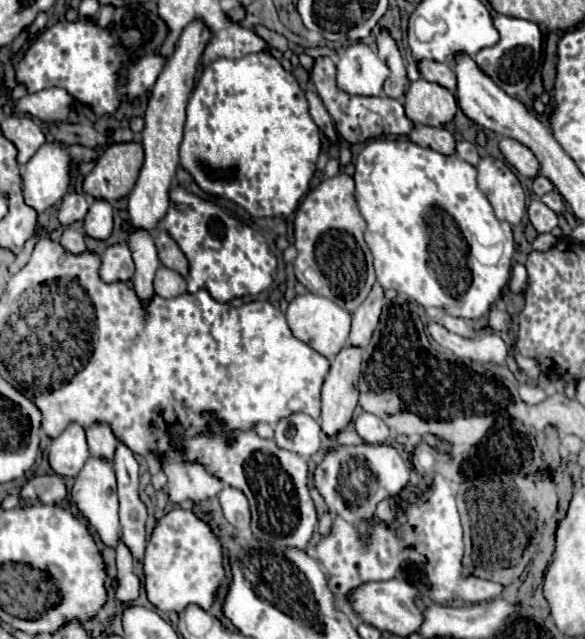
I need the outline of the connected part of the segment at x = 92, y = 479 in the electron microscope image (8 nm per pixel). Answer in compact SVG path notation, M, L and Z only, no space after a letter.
M91 456L75 478L75 484L71 488L71 502L77 506L81 516L89 522L89 526L95 528L101 542L105 546L115 548L119 542L119 516L117 516L117 480L113 474L113 466L105 460Z

